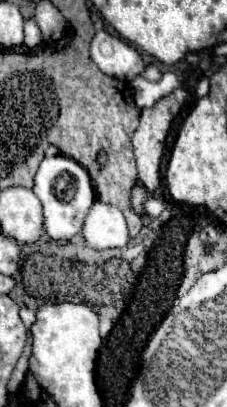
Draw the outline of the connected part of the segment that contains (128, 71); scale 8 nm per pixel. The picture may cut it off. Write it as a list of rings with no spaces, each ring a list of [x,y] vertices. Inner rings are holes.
[[[106,30],[96,32],[92,46],[90,46],[90,54],[94,64],[108,76],[130,82],[134,80],[138,74],[144,72],[144,58],[142,54],[126,44],[122,38],[108,34]]]

